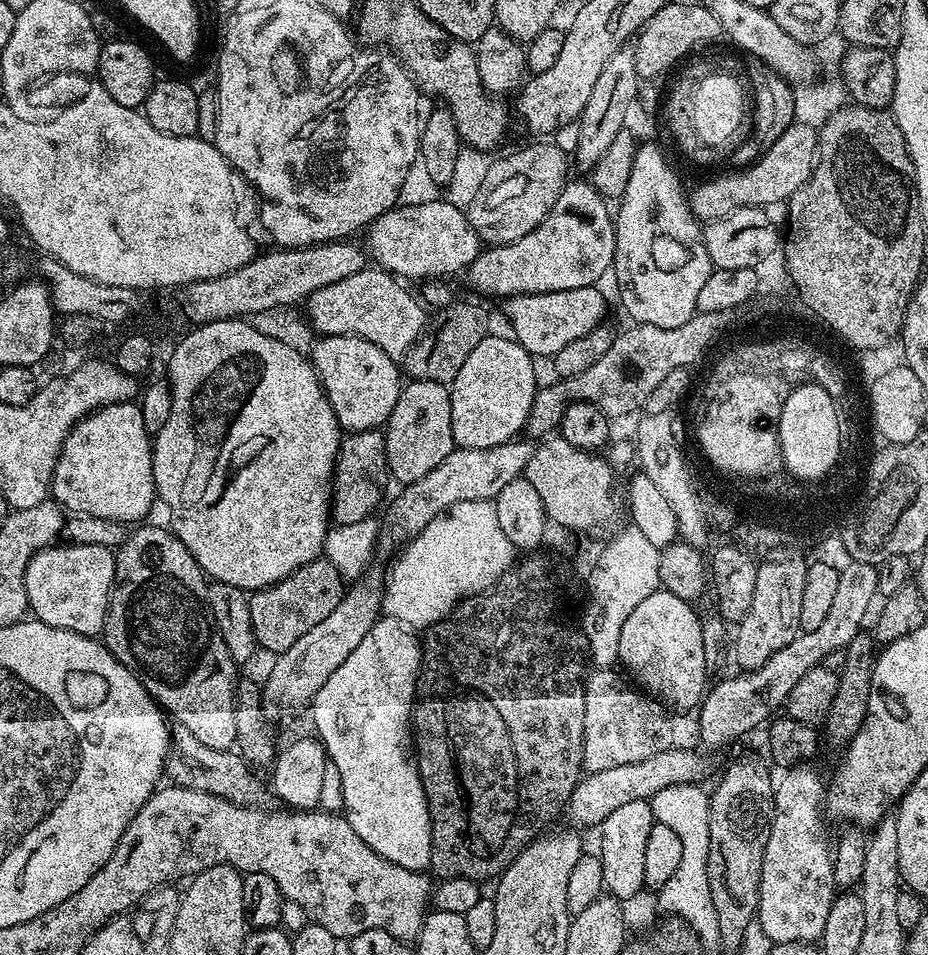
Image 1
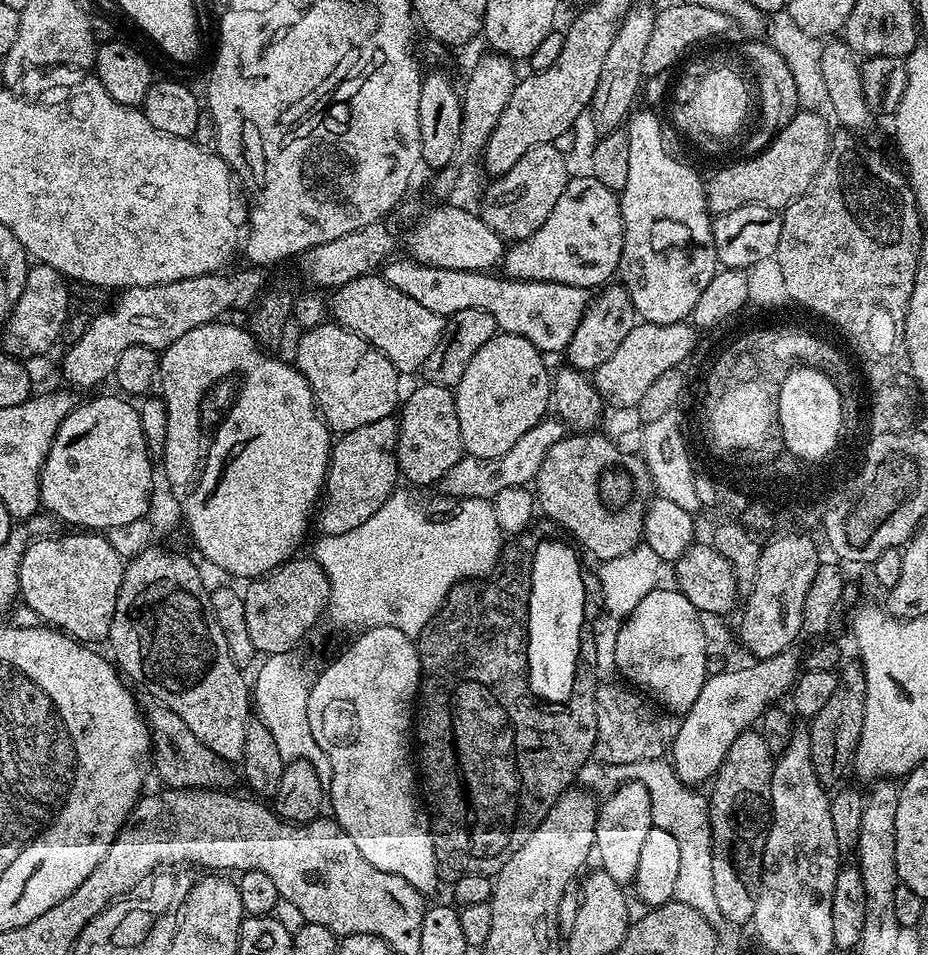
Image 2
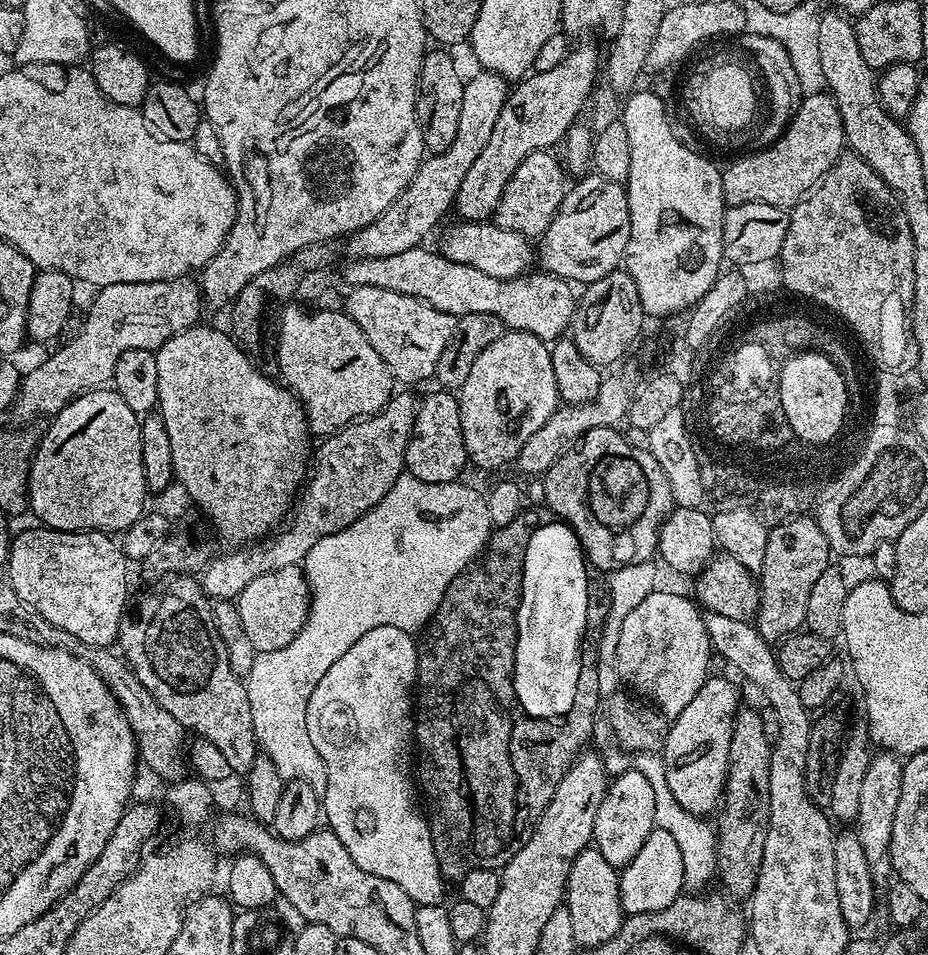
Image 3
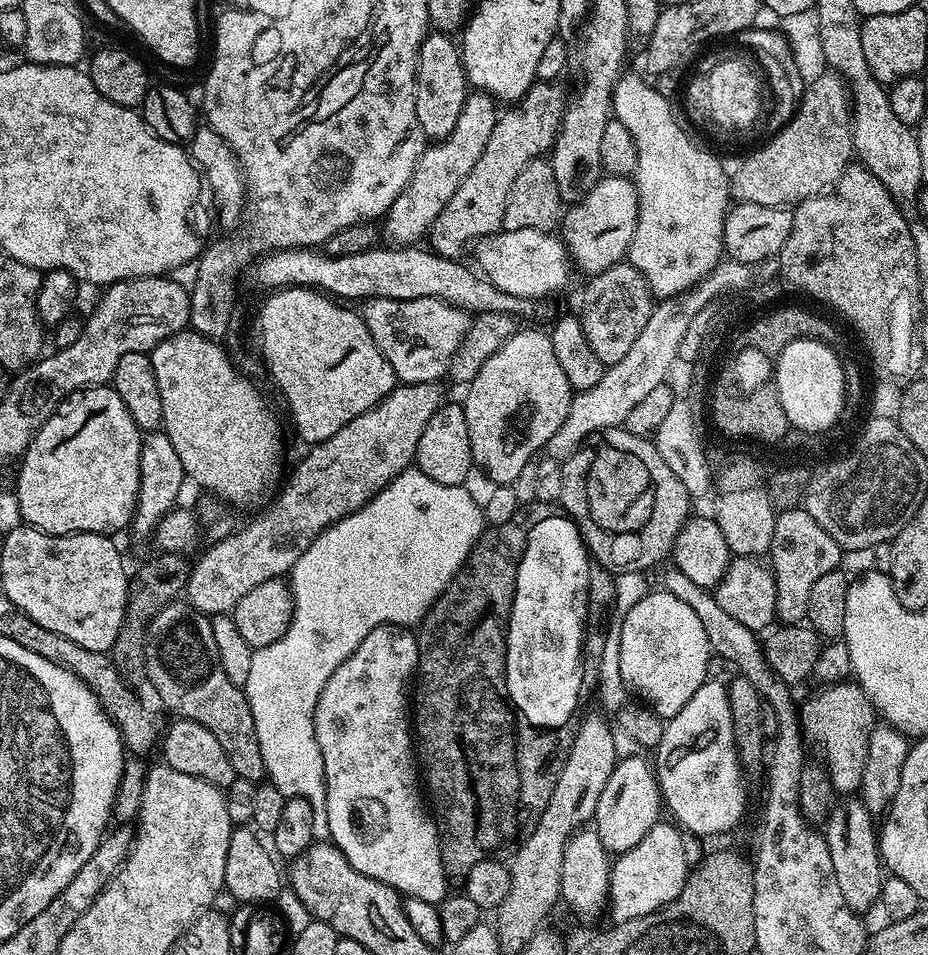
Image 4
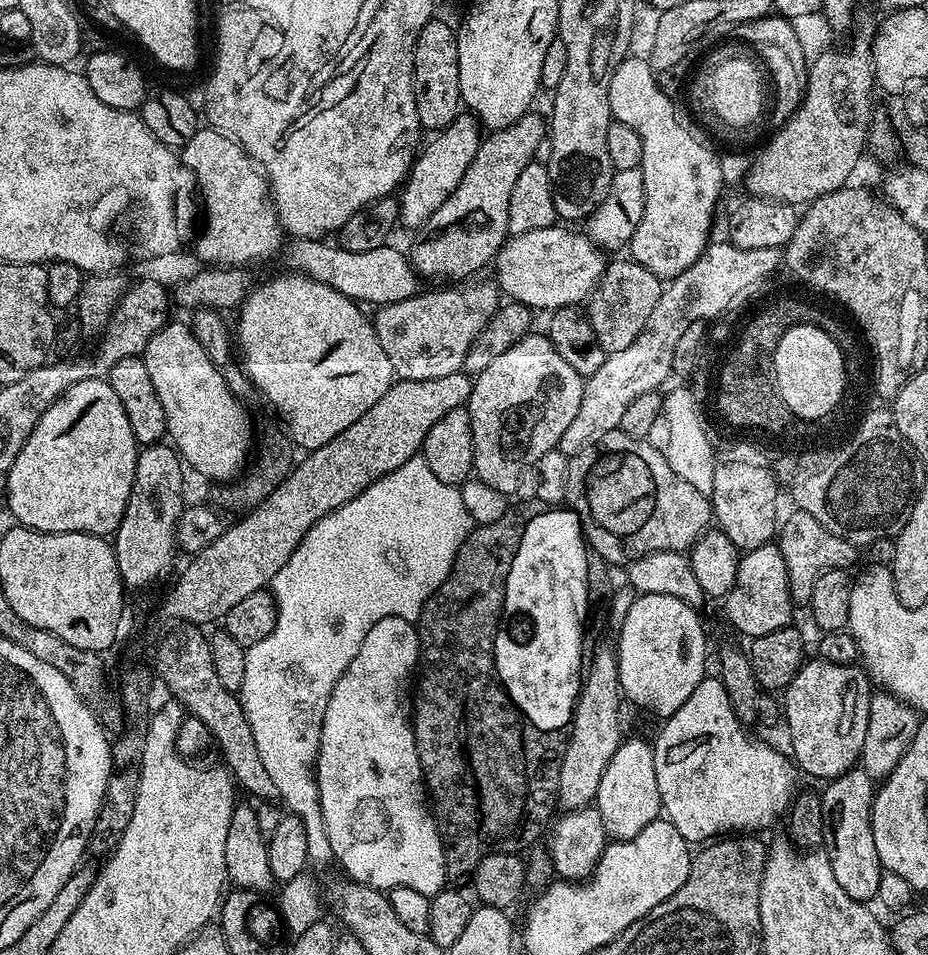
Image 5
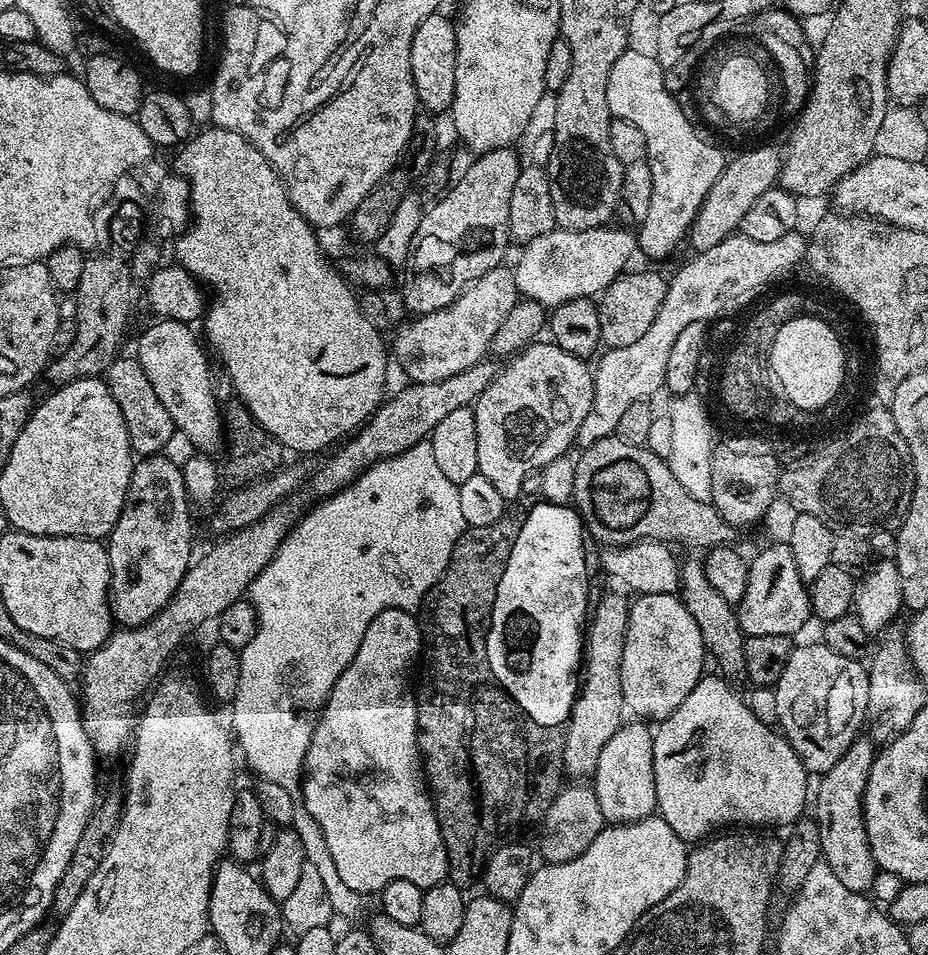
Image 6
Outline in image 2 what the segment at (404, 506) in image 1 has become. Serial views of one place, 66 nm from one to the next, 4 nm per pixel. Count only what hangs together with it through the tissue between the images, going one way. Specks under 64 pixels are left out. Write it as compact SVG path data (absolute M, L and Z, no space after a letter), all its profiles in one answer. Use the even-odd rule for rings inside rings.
M545 418L530 430L526 430L526 434L522 434L522 438L518 438L518 442L514 442L514 446L510 446L510 450L498 458L479 460L465 454L458 462L458 466L454 466L454 470L450 470L444 475L443 491L452 498L492 500L507 488L522 488L531 485L536 479L546 454L550 454L550 448L561 440L565 434L566 425L563 420Z

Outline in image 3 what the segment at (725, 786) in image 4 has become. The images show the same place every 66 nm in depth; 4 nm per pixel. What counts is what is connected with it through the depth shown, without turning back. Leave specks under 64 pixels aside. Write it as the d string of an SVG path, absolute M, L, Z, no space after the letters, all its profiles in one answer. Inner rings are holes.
M716 674L709 675L702 690L694 694L690 706L686 706L686 710L668 725L668 737L664 739L662 749L667 785L678 802L696 816L707 817L707 812L721 803L728 773L732 720L741 703L739 700L740 696L730 681Z

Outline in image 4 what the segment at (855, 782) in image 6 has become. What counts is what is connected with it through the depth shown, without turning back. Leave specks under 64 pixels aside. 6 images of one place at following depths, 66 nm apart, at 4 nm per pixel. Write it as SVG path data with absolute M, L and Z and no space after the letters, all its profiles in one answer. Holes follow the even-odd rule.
M844 798L841 800L844 800L841 802L841 804L840 801L833 803L832 812L828 815L828 820L822 826L822 835L824 837L824 841L826 842L826 846L830 846L830 862L834 862L834 878L838 878L838 890L842 890L842 898L846 900L846 906L850 906L850 910L854 913L865 914L864 912L870 911L872 907L874 909L877 907L878 901L880 899L880 891L882 890L882 882L884 881L886 872L885 869L882 867L878 834L877 831L874 829L874 824L872 828L873 817L866 810L864 801L859 798Z

